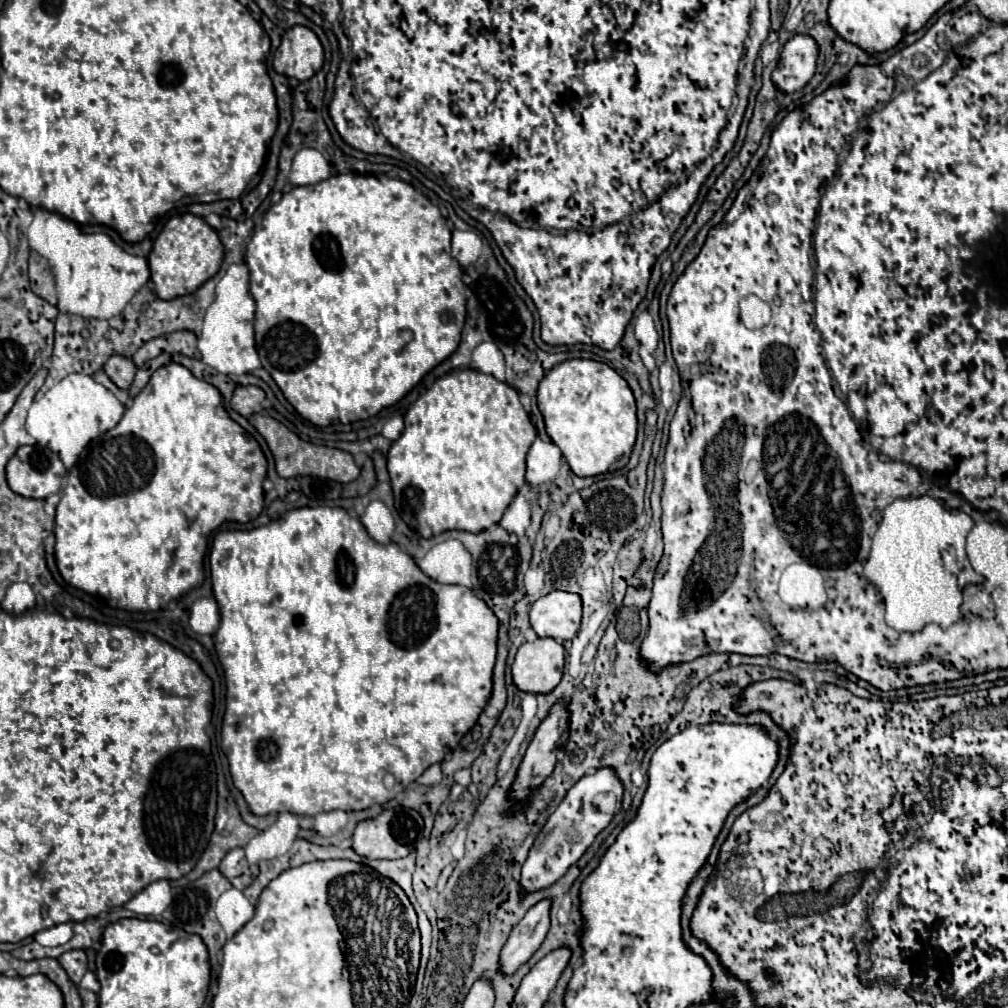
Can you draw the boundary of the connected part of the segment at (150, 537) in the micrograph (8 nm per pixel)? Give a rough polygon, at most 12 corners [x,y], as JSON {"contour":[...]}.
{"contour":[[153,372],[69,470],[63,580],[129,612],[203,582],[267,460],[215,386]]}

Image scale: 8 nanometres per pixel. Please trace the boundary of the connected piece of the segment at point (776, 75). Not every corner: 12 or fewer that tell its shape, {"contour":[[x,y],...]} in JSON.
{"contour":[[795,34],[771,74],[783,94],[815,74],[817,44]]}

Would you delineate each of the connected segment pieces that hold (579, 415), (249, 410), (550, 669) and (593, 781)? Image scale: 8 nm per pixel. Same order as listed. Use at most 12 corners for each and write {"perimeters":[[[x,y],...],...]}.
{"perimeters":[[[565,360],[537,406],[571,470],[615,472],[637,434],[629,384]],[[237,386],[229,406],[241,416],[261,412],[265,392]],[[553,638],[525,642],[513,682],[549,694],[561,682],[565,650]],[[611,768],[583,776],[533,842],[521,890],[553,886],[621,808]]]}

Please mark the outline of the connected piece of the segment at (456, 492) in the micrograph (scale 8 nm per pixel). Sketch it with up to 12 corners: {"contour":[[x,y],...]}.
{"contour":[[445,374],[387,454],[423,538],[481,532],[535,426],[505,382]]}

